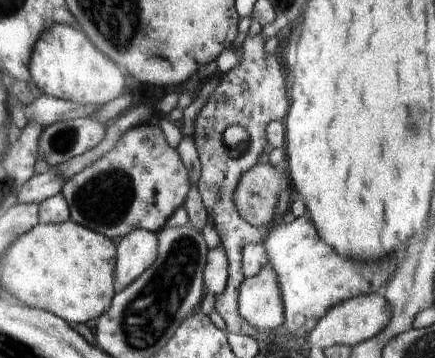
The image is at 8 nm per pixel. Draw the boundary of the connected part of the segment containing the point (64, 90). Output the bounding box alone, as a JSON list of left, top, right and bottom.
[31,23,126,106]

